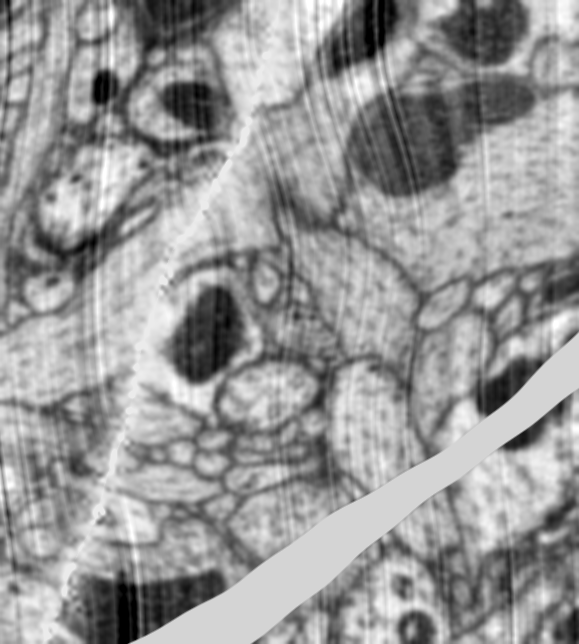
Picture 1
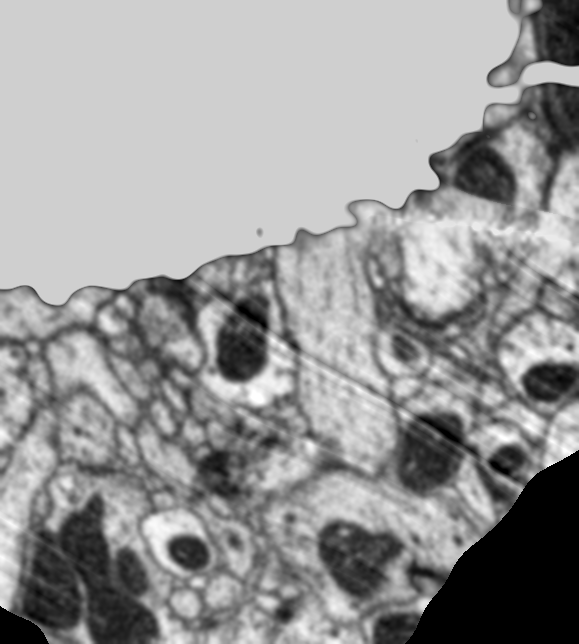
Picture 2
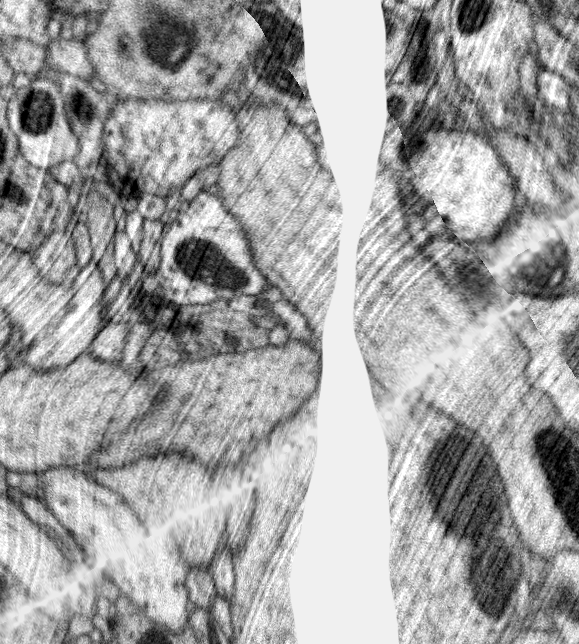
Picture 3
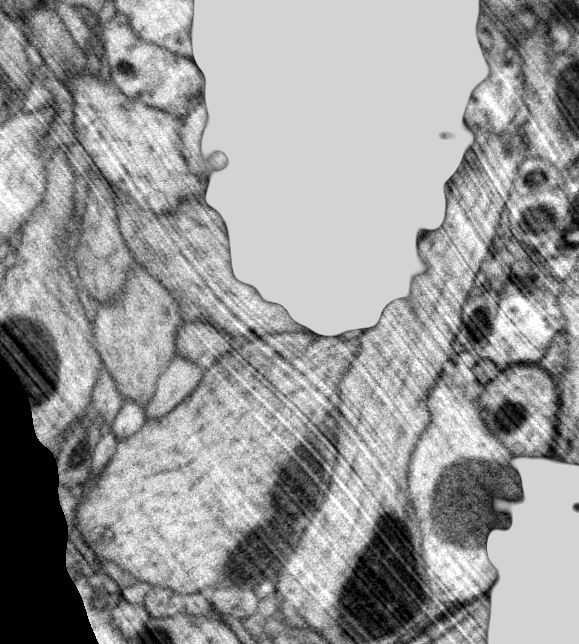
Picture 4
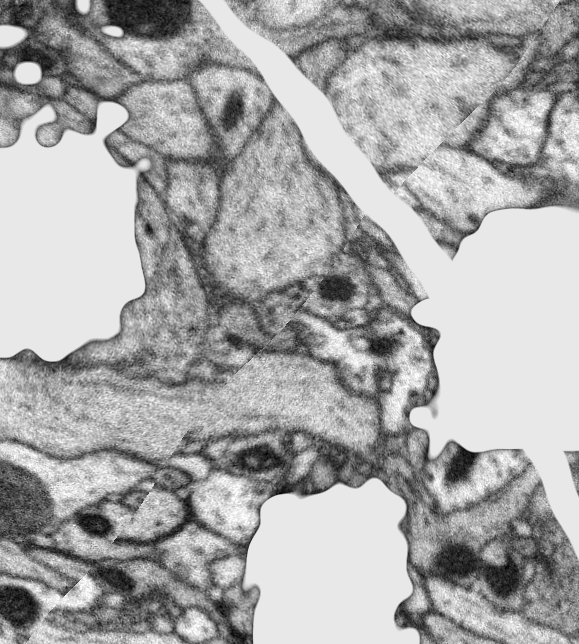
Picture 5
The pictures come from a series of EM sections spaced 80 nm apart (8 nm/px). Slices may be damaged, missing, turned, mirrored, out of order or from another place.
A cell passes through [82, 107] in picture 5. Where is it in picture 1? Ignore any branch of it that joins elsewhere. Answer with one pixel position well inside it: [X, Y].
[492, 293]

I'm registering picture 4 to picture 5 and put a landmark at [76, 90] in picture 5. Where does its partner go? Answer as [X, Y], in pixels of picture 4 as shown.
[109, 437]

